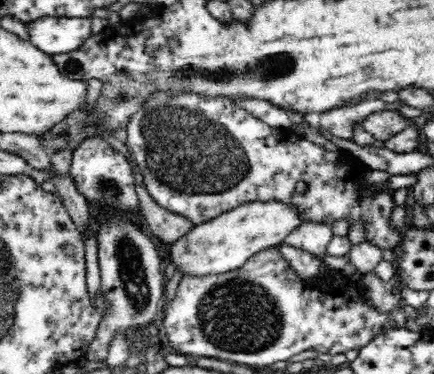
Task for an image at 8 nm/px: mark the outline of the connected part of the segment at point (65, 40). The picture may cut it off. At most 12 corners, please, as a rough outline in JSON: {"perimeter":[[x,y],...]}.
{"perimeter":[[47,16],[27,26],[50,56],[71,53],[93,35],[90,18]]}

